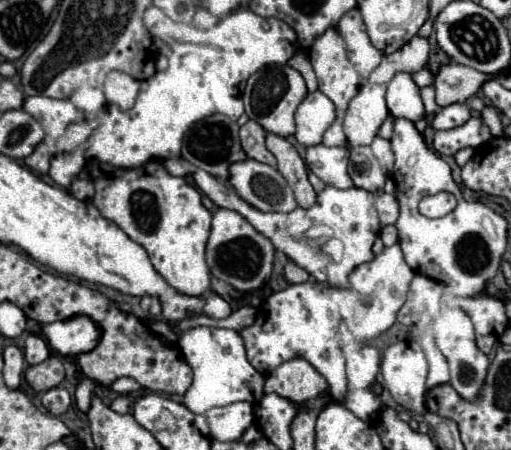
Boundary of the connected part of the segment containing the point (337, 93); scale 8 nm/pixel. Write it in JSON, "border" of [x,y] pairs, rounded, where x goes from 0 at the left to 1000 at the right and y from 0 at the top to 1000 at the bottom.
{"border":[[[646,60],[642,69],[634,69],[630,78],[622,78],[614,87],[614,96],[603,104],[603,127],[607,127],[607,140],[618,158],[618,171],[622,171],[622,198],[654,229],[658,238],[658,269],[642,282],[642,291],[634,296],[634,322],[650,327],[650,322],[681,322],[673,296],[669,296],[669,269],[673,269],[673,251],[681,242],[681,229],[685,220],[701,207],[701,193],[705,193],[705,162],[693,153],[693,144],[681,136],[677,127],[677,109],[673,109],[673,91],[665,82],[665,73],[658,73],[654,60]]]}

